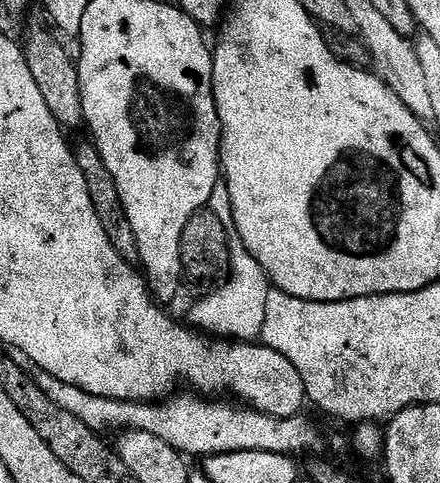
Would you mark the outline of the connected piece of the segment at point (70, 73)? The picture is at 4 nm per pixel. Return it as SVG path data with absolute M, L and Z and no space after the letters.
M39 16L32 17L30 25L26 28L24 51L28 70L32 70L32 78L36 78L36 87L40 90L40 94L44 94L44 102L48 105L48 110L52 110L52 118L56 118L56 122L61 124L63 129L71 130L70 128L78 127L81 129L84 124L84 106L80 94L78 65L75 57L66 53L65 46L61 44L63 41L51 31L47 21Z

